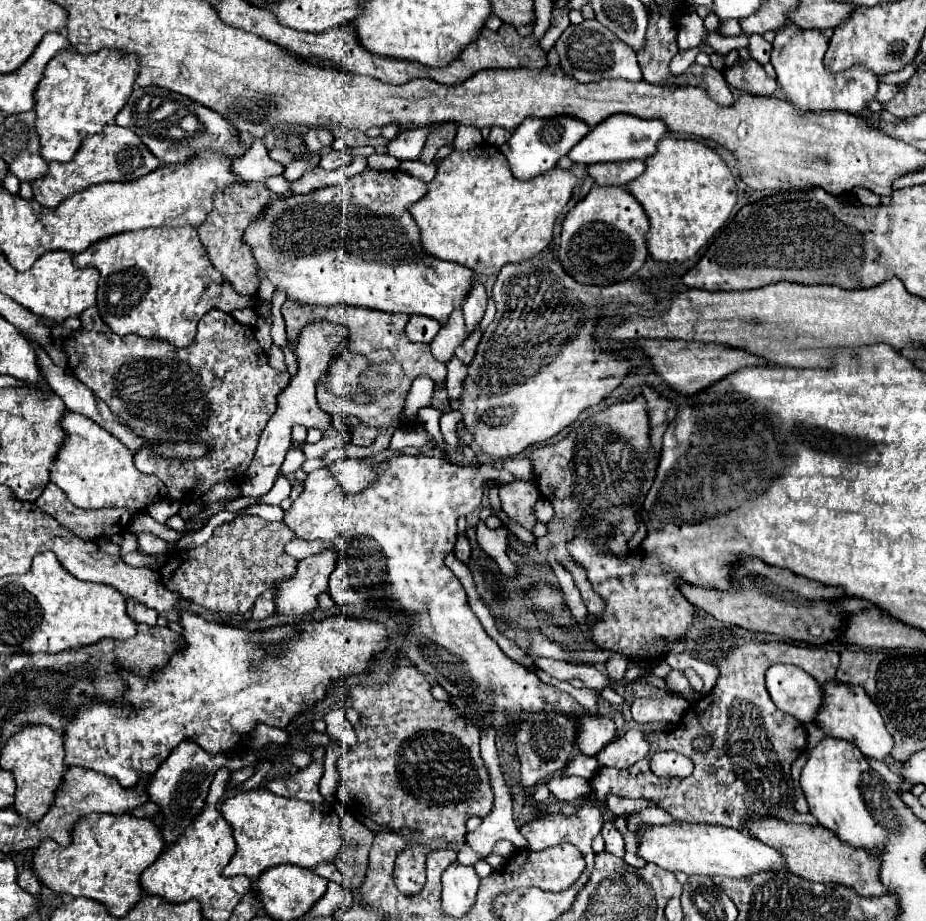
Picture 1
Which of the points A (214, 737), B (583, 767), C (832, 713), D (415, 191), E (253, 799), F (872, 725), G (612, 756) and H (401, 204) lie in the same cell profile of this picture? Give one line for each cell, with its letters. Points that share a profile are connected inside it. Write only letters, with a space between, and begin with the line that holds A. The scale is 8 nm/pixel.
A
B
C F
D H
E
G

